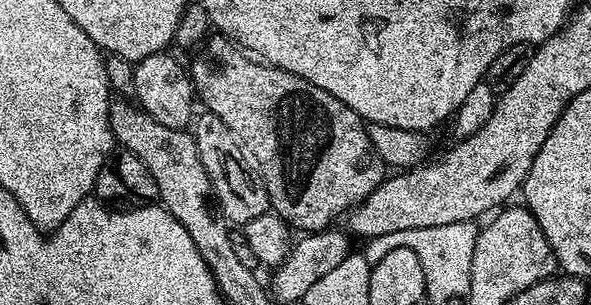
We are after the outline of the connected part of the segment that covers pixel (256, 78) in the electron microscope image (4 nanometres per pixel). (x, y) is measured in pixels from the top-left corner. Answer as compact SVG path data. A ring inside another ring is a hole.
M220 33L206 39L193 57L193 64L190 62L187 70L200 106L213 111L215 117L220 117L223 125L235 133L243 153L267 189L270 208L290 228L297 230L298 227L301 233L332 228L336 224L333 222L341 214L342 218L358 207L386 179L387 166L371 145L365 120L355 113L355 109L319 89L319 85L311 85L311 81L295 73L287 73L267 62L258 61L252 54L242 50L232 38Z

